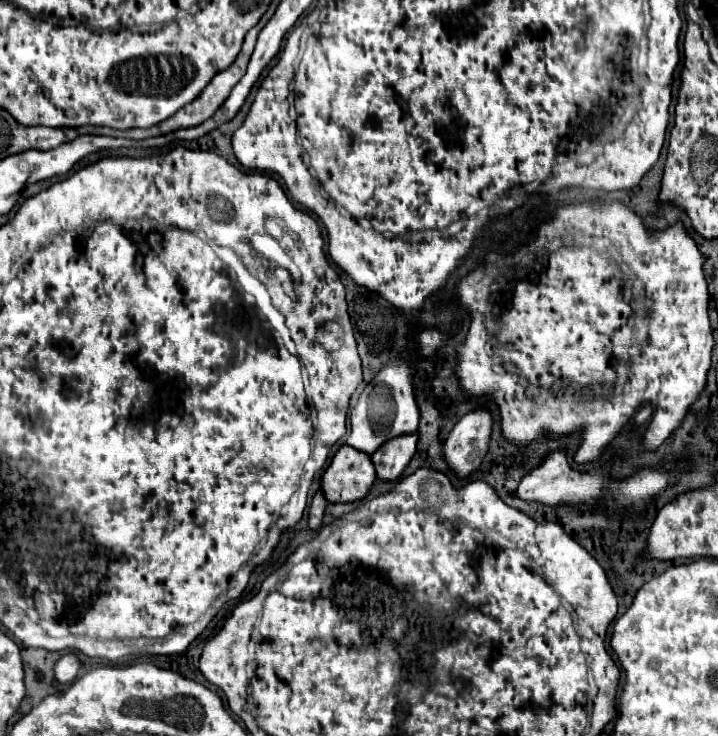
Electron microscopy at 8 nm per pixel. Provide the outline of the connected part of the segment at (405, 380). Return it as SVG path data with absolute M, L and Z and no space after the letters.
M392 362L392 366L386 366L382 372L376 374L374 382L364 388L358 404L352 408L350 436L346 438L346 444L372 456L390 438L414 434L418 428L418 420L420 412L414 400L412 366L408 366L408 362Z

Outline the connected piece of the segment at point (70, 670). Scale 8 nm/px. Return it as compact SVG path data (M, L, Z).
M64 654L56 666L54 666L54 678L56 682L62 682L62 684L68 684L76 678L78 674L78 668L80 668L80 662L74 654Z

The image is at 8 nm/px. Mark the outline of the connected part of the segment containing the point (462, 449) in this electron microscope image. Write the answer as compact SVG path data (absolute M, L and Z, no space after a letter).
M480 408L458 420L450 436L442 444L448 468L458 480L470 476L484 460L492 434L492 416Z

